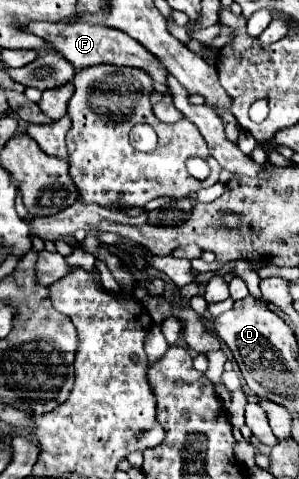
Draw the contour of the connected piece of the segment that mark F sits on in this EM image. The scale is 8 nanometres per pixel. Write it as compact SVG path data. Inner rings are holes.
M31 21L29 25L21 27L27 33L33 33L41 39L45 39L53 51L59 51L63 57L67 57L75 69L87 69L93 65L119 65L119 67L135 67L145 71L155 83L163 83L165 85L165 77L167 77L167 69L161 67L161 61L157 61L157 57L153 57L143 45L137 45L137 41L133 41L127 33L119 33L117 29L109 29L105 25L95 25L95 23L87 23L87 21L69 21L69 23L49 23L49 21Z

